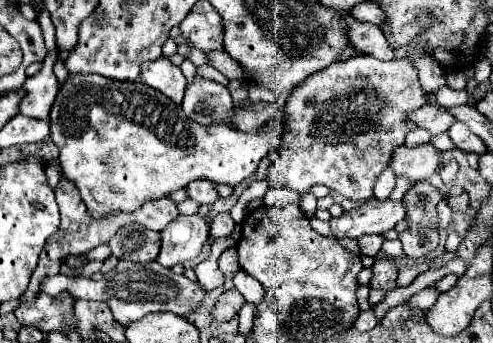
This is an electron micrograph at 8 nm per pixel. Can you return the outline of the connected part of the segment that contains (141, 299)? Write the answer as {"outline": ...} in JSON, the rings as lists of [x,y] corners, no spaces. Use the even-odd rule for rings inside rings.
{"outline":[[[121,260],[113,270],[109,270],[99,282],[93,282],[91,278],[67,278],[61,274],[47,276],[41,282],[41,292],[53,298],[59,296],[61,292],[69,292],[69,294],[75,294],[75,298],[103,300],[111,306],[115,320],[121,322],[123,326],[129,326],[131,322],[151,312],[173,312],[173,314],[185,316],[189,312],[199,310],[205,298],[205,288],[199,282],[189,280],[185,274],[175,274],[173,270],[159,266],[157,262],[137,264],[137,262],[125,262],[125,260]]]}

